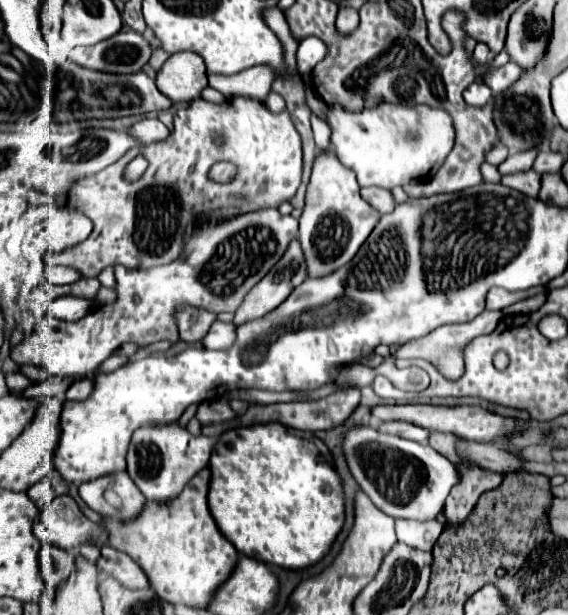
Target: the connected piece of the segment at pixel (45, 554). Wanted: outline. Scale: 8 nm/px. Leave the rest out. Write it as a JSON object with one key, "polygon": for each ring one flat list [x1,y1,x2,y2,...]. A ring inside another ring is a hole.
{"polygon":[[42,545,38,553,38,565,42,581,56,585,66,579,66,575,70,575,74,567,74,555,54,545]]}

